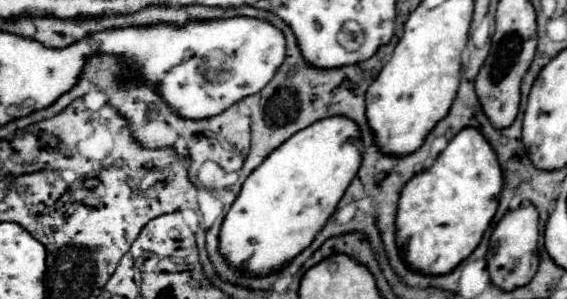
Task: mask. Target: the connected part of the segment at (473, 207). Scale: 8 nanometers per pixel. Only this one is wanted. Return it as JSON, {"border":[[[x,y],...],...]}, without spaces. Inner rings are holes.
{"border":[[[475,128],[461,130],[455,138],[449,140],[449,146],[439,154],[431,168],[413,176],[409,184],[405,184],[399,208],[397,208],[397,248],[405,256],[405,264],[413,272],[421,272],[427,276],[443,276],[453,272],[481,242],[483,232],[489,228],[497,212],[499,192],[503,188],[503,174],[497,162],[497,156],[489,142]]]}

